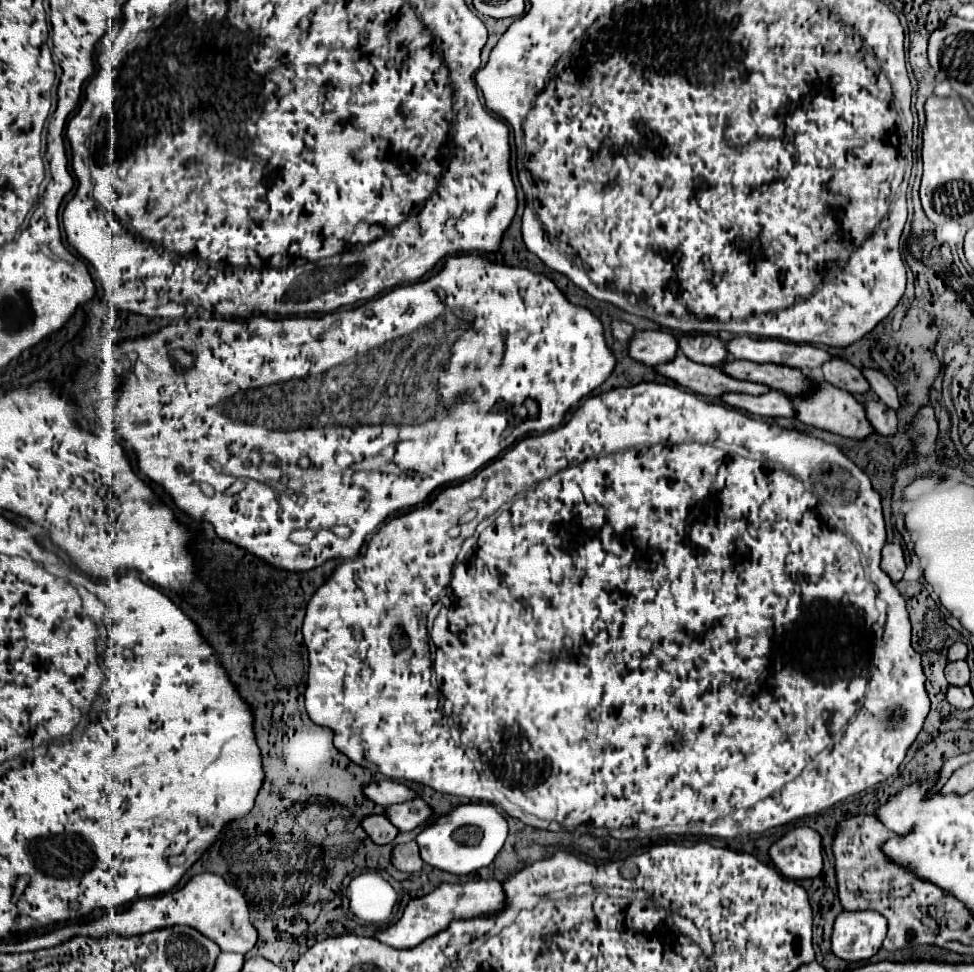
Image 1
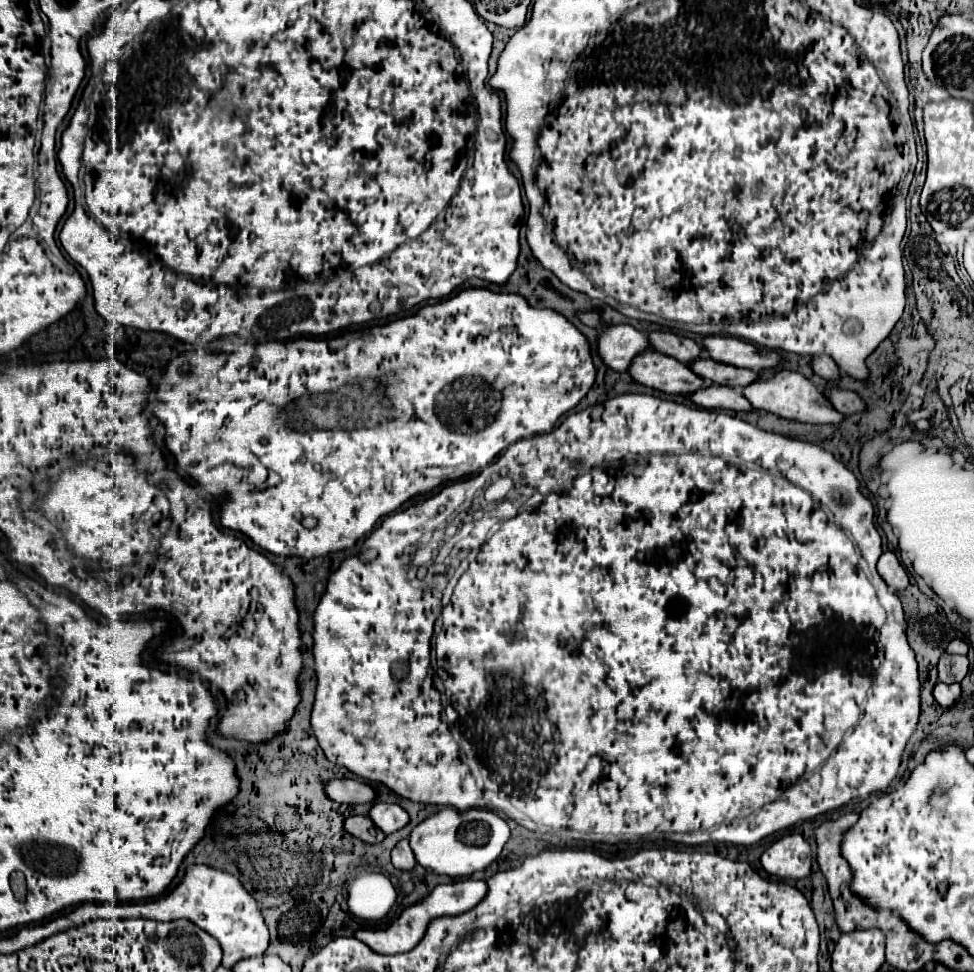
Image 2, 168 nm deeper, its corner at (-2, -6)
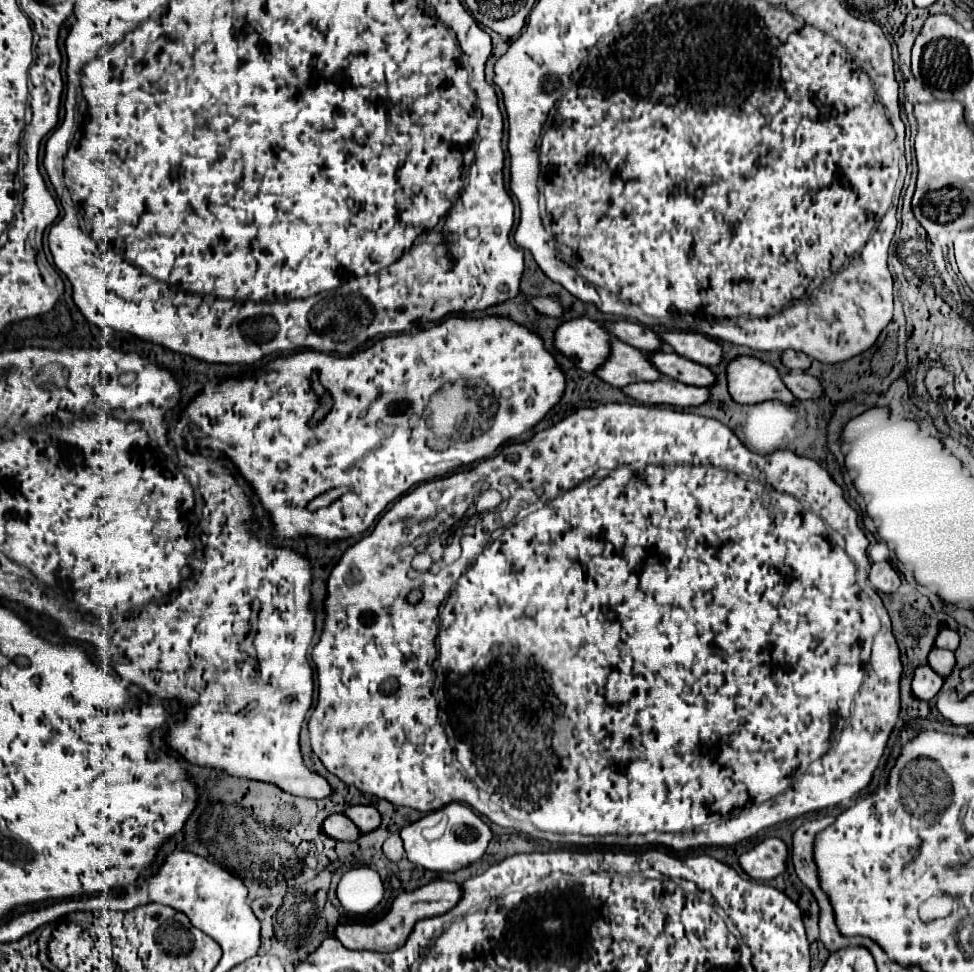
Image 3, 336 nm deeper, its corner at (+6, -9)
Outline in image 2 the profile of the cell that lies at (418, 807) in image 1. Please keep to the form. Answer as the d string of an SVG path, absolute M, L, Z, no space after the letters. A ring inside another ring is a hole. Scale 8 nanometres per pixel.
M375 803L369 811L369 819L387 835L403 829L409 823L409 815L399 805L389 803Z

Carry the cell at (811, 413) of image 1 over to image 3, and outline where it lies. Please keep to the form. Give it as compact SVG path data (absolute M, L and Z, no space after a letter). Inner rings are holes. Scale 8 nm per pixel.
M741 356L727 366L729 394L739 404L761 404L767 400L779 400L783 404L795 404L797 398L785 386L781 372L757 358Z

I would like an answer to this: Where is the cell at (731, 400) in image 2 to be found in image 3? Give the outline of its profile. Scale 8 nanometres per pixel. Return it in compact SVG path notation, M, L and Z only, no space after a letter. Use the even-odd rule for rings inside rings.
M665 376L657 382L631 384L623 392L641 404L669 404L679 408L701 406L709 400L709 388L687 386L683 382L677 382Z

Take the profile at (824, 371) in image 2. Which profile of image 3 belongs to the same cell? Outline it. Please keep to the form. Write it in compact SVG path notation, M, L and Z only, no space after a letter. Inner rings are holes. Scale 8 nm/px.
M795 350L783 352L781 360L789 370L795 370L795 372L807 372L811 366L811 358L805 356L803 352L795 352Z

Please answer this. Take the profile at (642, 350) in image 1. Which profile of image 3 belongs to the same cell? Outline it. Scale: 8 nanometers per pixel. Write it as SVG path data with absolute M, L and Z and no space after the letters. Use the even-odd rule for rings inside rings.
M589 318L569 320L555 330L555 346L585 372L595 372L607 362L613 340L603 324Z

